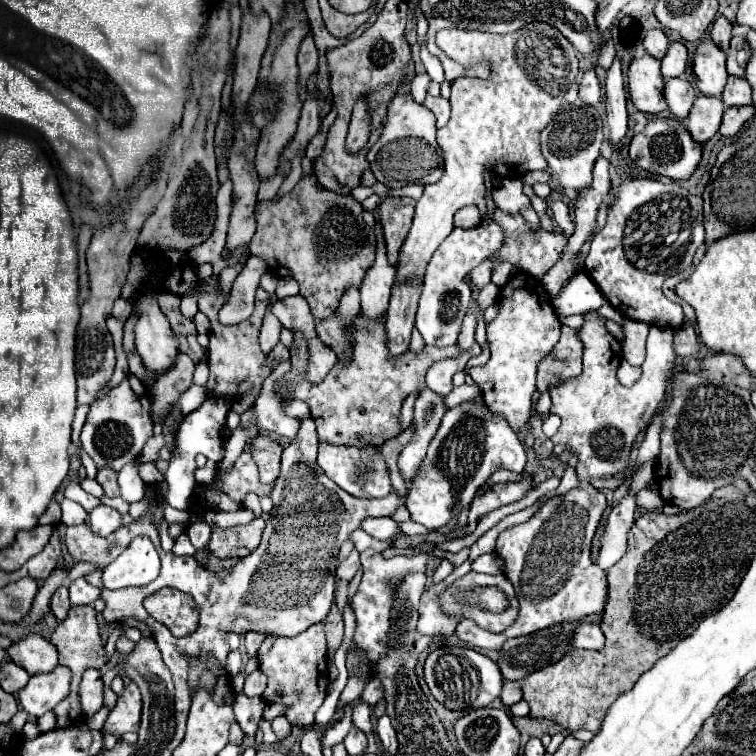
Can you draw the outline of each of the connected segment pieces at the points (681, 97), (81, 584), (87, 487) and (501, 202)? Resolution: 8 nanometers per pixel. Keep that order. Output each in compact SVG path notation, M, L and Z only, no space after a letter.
M685 77L665 79L665 99L671 113L683 121L689 115L689 109L695 101L695 89Z
M83 577L76 579L69 585L69 597L71 605L93 605L101 595L99 587L89 585Z
M85 478L80 481L81 487L89 494L100 498L104 495L103 488L95 479Z
M505 179L505 183L499 189L493 189L491 195L503 213L521 213L521 209L531 207L531 199L523 193L521 179Z

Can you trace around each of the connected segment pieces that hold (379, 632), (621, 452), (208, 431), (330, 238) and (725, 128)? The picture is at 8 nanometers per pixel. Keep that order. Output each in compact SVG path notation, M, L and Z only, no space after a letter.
M367 549L361 553L361 565L363 565L363 579L359 585L359 591L351 599L355 617L357 617L357 629L355 629L355 645L353 651L347 655L347 669L353 669L353 663L359 655L359 651L367 653L369 663L375 663L385 651L387 651L387 631L391 625L389 609L391 609L391 597L395 591L395 585L399 579L403 579L411 571L425 571L428 566L429 556L424 553L415 555L415 557L405 557L405 555L395 555L395 557L381 557L379 553Z
M587 313L585 319L585 325L579 329L583 341L583 373L567 385L551 389L551 413L561 417L561 427L551 441L555 445L565 443L579 455L577 475L589 481L615 477L631 465L631 451L639 433L645 431L659 403L665 399L667 381L677 365L677 353L673 349L673 331L651 327L651 349L659 349L659 359L651 359L649 395L647 383L641 383L643 387L625 387L615 377L621 354L620 342L605 329L605 321L599 319L597 313Z
M208 398L197 409L193 411L179 427L177 431L177 441L175 441L175 449L173 449L173 455L171 455L171 461L169 461L169 469L165 473L165 483L167 483L167 503L175 509L187 509L189 507L189 499L197 487L197 481L193 477L197 465L195 465L195 455L197 453L203 453L207 459L213 459L215 463L219 463L225 455L225 449L223 449L223 425L225 425L225 417L229 413L229 407L231 401L228 399L213 399Z
M313 173L301 177L301 181L281 199L259 201L257 205L257 233L251 241L251 255L263 259L269 269L279 269L279 265L299 283L299 295L303 295L311 307L311 315L317 321L329 319L337 307L341 297L349 291L349 287L361 287L365 273L375 261L375 213L365 211L359 201L351 195L339 195L319 187L319 181Z
M729 107L723 115L719 133L725 137L737 135L753 115L755 115L755 107Z

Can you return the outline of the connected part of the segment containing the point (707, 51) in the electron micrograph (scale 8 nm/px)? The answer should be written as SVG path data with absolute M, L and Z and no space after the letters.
M701 39L693 55L693 73L697 77L697 87L703 95L719 97L723 93L727 71L725 53L711 39Z

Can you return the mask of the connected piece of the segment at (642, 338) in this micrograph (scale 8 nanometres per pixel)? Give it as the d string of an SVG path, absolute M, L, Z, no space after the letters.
M627 321L623 331L625 331L623 357L631 365L641 365L645 361L645 341L647 341L647 333L649 333L649 325L637 323L637 321Z

